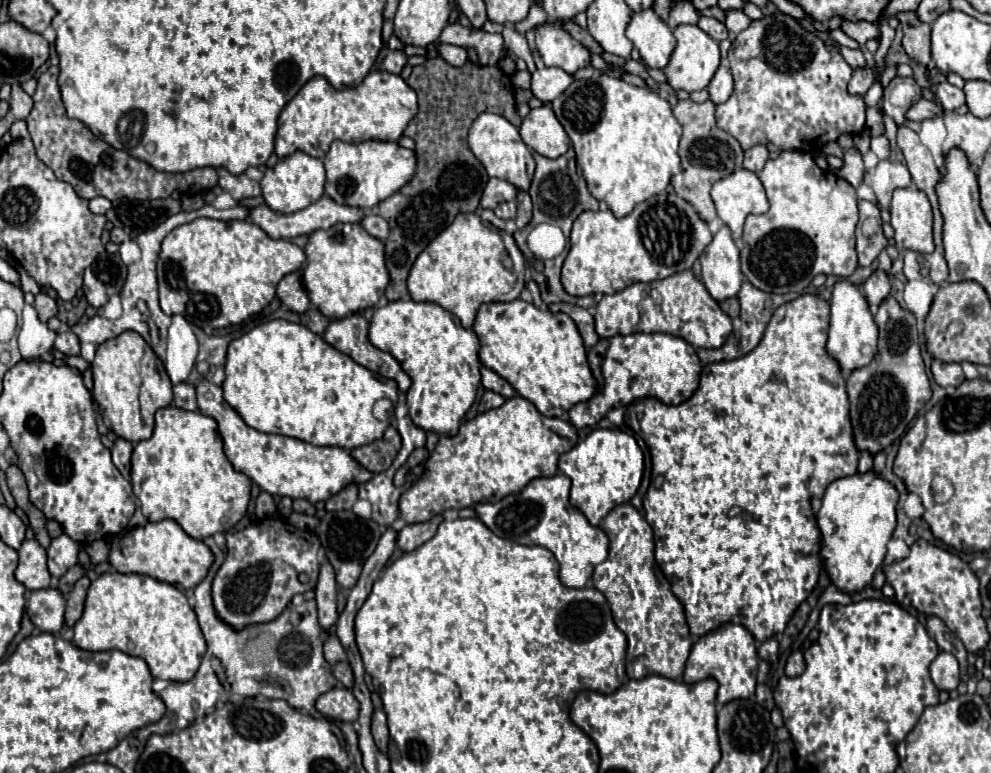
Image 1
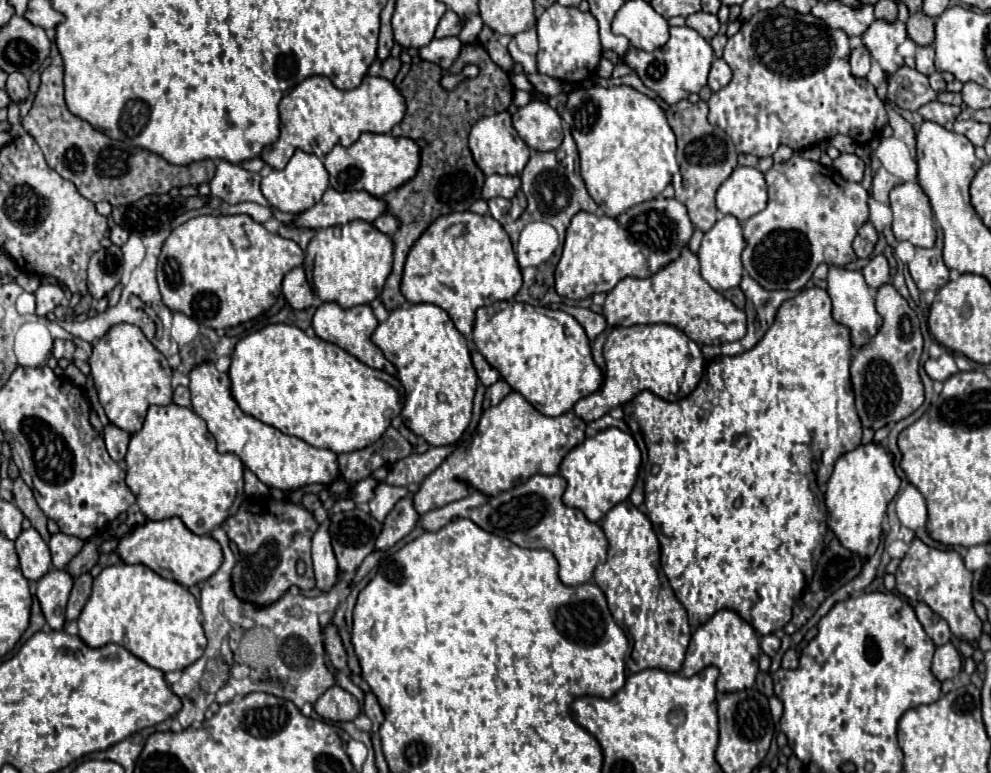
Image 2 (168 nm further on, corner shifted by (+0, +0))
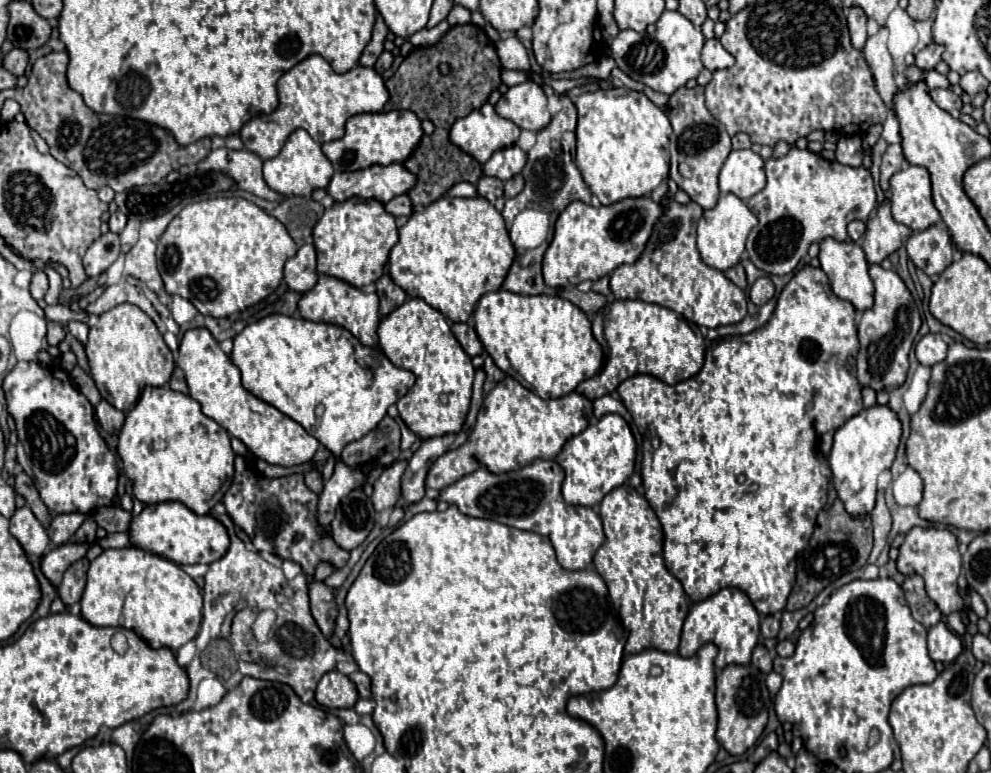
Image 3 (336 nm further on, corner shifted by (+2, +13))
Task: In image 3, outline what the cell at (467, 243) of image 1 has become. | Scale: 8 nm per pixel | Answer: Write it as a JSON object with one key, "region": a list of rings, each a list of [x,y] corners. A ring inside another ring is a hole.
{"region":[[[440,197],[434,205],[428,205],[422,211],[416,211],[408,221],[398,229],[400,239],[390,249],[390,269],[388,275],[396,285],[400,285],[408,297],[420,297],[434,309],[438,309],[446,319],[454,323],[464,323],[474,311],[474,305],[484,293],[496,291],[514,261],[514,245],[508,237],[502,215],[494,209],[484,197]]]}

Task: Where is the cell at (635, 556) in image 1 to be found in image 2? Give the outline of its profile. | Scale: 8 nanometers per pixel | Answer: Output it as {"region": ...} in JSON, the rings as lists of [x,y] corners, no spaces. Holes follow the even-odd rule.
{"region":[[[630,500],[616,504],[602,520],[608,538],[608,560],[594,570],[594,582],[602,588],[616,624],[632,640],[632,660],[640,670],[658,668],[680,672],[692,632],[688,616],[660,566],[660,546],[652,522]]]}

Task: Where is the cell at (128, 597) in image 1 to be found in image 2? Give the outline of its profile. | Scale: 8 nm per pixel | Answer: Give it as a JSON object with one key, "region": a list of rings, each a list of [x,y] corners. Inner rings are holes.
{"region":[[[142,564],[108,566],[94,578],[92,594],[78,616],[78,636],[90,648],[100,648],[110,642],[120,644],[162,672],[188,668],[206,648],[196,598],[188,588],[158,576]]]}

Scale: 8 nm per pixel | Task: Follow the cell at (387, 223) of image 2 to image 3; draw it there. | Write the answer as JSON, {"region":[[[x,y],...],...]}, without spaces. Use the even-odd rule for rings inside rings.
{"region":[[[404,193],[404,195],[398,195],[398,197],[394,197],[392,201],[388,201],[386,203],[386,211],[388,213],[392,213],[392,215],[412,215],[412,211],[414,211],[414,207],[412,207],[412,201],[410,201],[410,197]]]}

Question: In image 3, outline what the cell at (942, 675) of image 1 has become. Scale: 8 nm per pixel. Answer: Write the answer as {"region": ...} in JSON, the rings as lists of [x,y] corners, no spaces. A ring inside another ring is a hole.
{"region":[[[940,621],[928,629],[928,651],[934,661],[952,663],[962,653],[962,639]]]}

